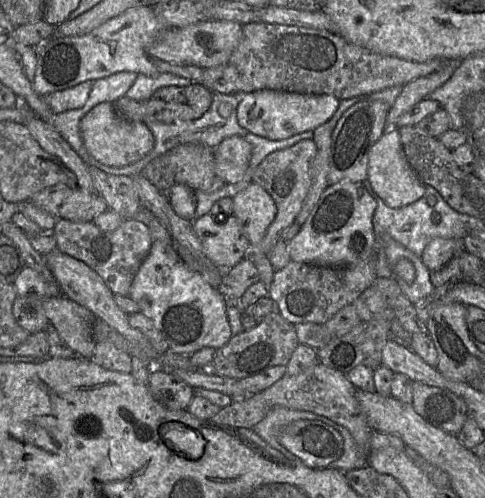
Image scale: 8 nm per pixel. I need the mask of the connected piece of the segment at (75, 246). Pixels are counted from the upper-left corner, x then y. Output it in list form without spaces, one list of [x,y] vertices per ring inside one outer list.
[[[60,218],[51,234],[56,240],[57,250],[83,261],[103,279],[113,294],[125,296],[129,294],[131,283],[153,241],[148,227],[133,218],[125,219],[112,231],[101,230],[93,221],[75,222]]]

